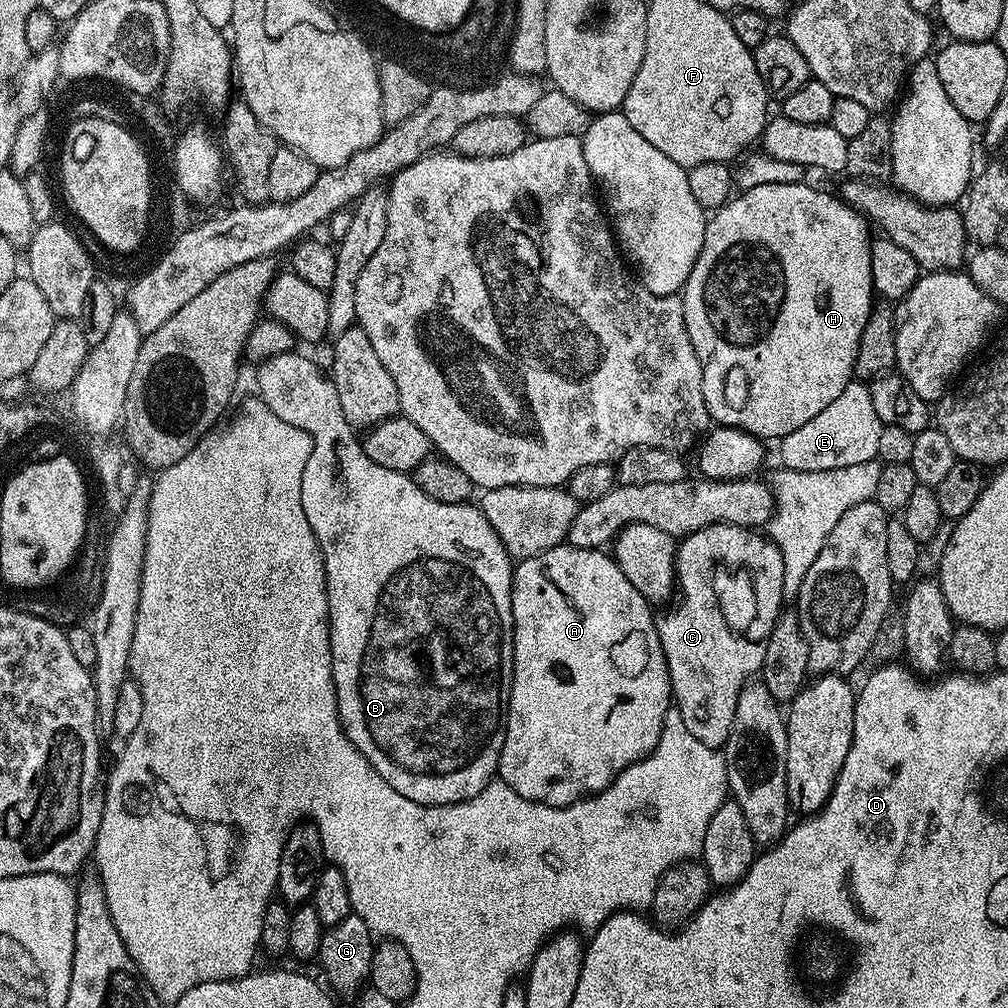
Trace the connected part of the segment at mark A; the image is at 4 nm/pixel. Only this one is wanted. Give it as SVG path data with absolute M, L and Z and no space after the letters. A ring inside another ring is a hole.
M565 542L534 558L519 561L512 574L512 689L500 755L499 779L504 780L506 786L514 790L514 794L522 794L522 798L530 802L555 808L566 808L577 800L609 788L619 772L646 759L654 750L654 746L658 746L664 719L674 704L670 676L671 672L666 666L666 658L662 654L658 638L653 605L630 584L607 551L600 548L573 548Z

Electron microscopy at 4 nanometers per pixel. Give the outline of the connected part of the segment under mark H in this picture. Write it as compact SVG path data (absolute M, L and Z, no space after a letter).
M808 182L746 188L733 195L724 207L711 213L698 262L694 262L694 270L690 270L690 278L683 286L682 299L686 330L690 334L694 354L698 354L698 362L702 366L702 394L708 407L708 415L717 425L740 428L761 442L776 442L780 437L790 434L790 430L798 430L798 426L806 426L810 418L822 414L822 410L826 410L826 406L830 406L830 402L834 402L834 398L838 398L838 394L842 394L842 390L853 383L852 371L858 354L858 342L874 312L874 289L870 270L873 237L868 236L868 228L870 229L869 221L851 204L844 203L839 195L832 193L831 196L828 192L811 188Z

